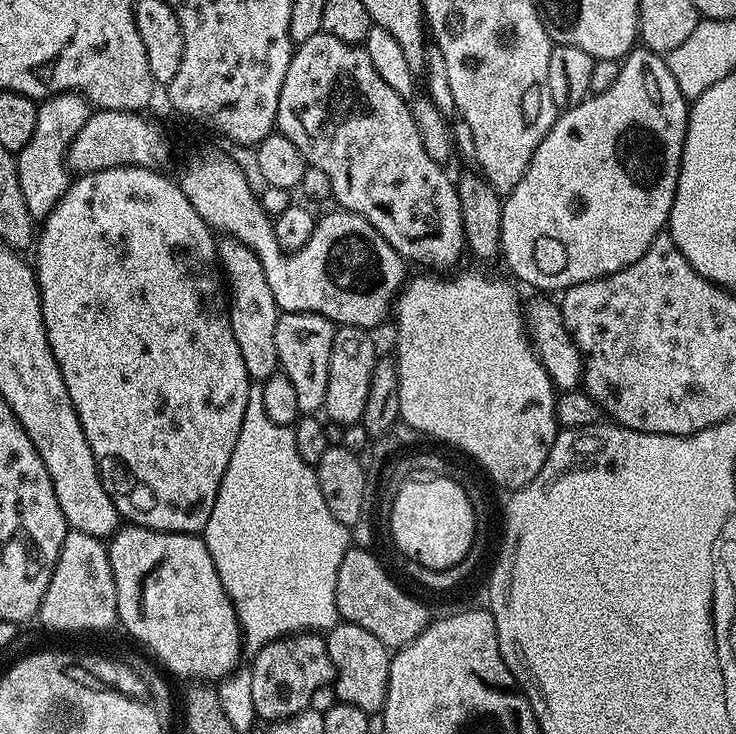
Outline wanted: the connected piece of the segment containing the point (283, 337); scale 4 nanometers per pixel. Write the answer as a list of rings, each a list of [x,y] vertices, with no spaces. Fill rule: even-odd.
[[[281,312],[274,330],[274,346],[278,346],[279,371],[284,372],[292,387],[292,400],[297,413],[316,414],[326,402],[326,378],[330,378],[330,350],[336,328],[332,321],[313,312]]]

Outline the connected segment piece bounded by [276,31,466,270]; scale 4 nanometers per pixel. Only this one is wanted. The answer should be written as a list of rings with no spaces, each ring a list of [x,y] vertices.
[[[323,31],[314,34],[314,38],[306,38],[306,42],[293,51],[286,79],[282,81],[276,128],[279,135],[290,138],[290,142],[298,146],[305,165],[326,174],[331,199],[336,199],[343,211],[366,218],[405,261],[433,264],[436,270],[452,270],[459,265],[456,263],[460,255],[465,255],[466,245],[462,206],[453,177],[444,173],[445,165],[434,162],[434,158],[426,154],[418,126],[414,126],[409,101],[394,94],[394,90],[382,82],[378,70],[370,63],[370,54],[366,54],[361,45],[347,44],[342,38]]]

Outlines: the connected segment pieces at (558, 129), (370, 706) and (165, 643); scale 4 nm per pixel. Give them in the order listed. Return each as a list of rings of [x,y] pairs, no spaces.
[[[640,46],[629,53],[618,70],[618,79],[610,85],[610,90],[589,95],[578,106],[563,109],[552,123],[552,129],[538,142],[538,150],[534,150],[534,158],[530,158],[530,166],[526,166],[526,174],[514,190],[503,197],[502,203],[502,238],[500,239],[500,256],[508,263],[521,285],[529,284],[532,288],[541,288],[541,293],[556,294],[566,288],[573,288],[587,280],[597,280],[599,276],[609,276],[642,258],[646,250],[654,242],[659,232],[665,231],[668,215],[674,202],[674,194],[678,186],[678,174],[682,162],[684,139],[688,129],[689,101],[685,100],[682,90],[678,90],[678,82],[674,82],[674,74],[670,70],[667,59],[663,55],[653,54],[648,48]]]
[[[338,622],[327,629],[326,641],[330,658],[335,668],[334,687],[339,703],[358,706],[358,710],[369,714],[379,713],[386,702],[388,679],[392,656],[390,650],[363,624]]]
[[[129,523],[121,526],[112,533],[107,541],[108,557],[110,558],[110,570],[114,574],[114,586],[116,587],[116,614],[119,623],[140,644],[145,644],[170,671],[176,676],[189,676],[192,682],[219,682],[225,676],[231,676],[237,671],[242,653],[242,633],[240,623],[236,617],[234,606],[226,594],[226,586],[222,586],[222,578],[218,578],[218,570],[214,566],[214,558],[210,558],[210,550],[204,545],[199,535],[190,532],[154,532],[150,528],[141,528],[139,524]]]

